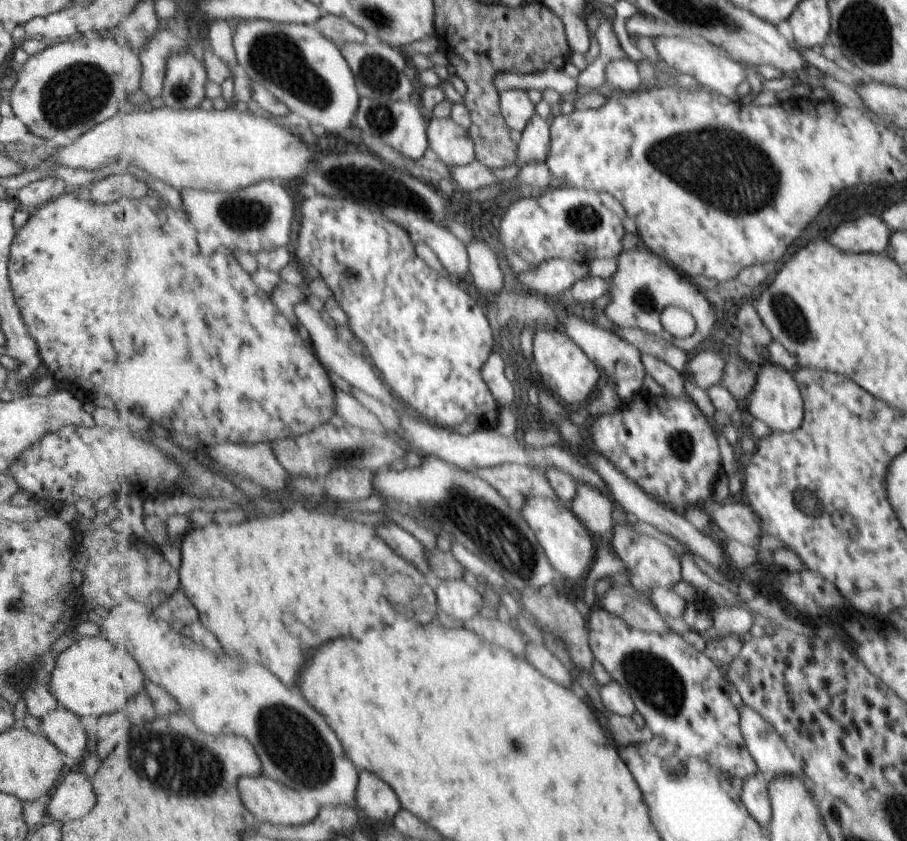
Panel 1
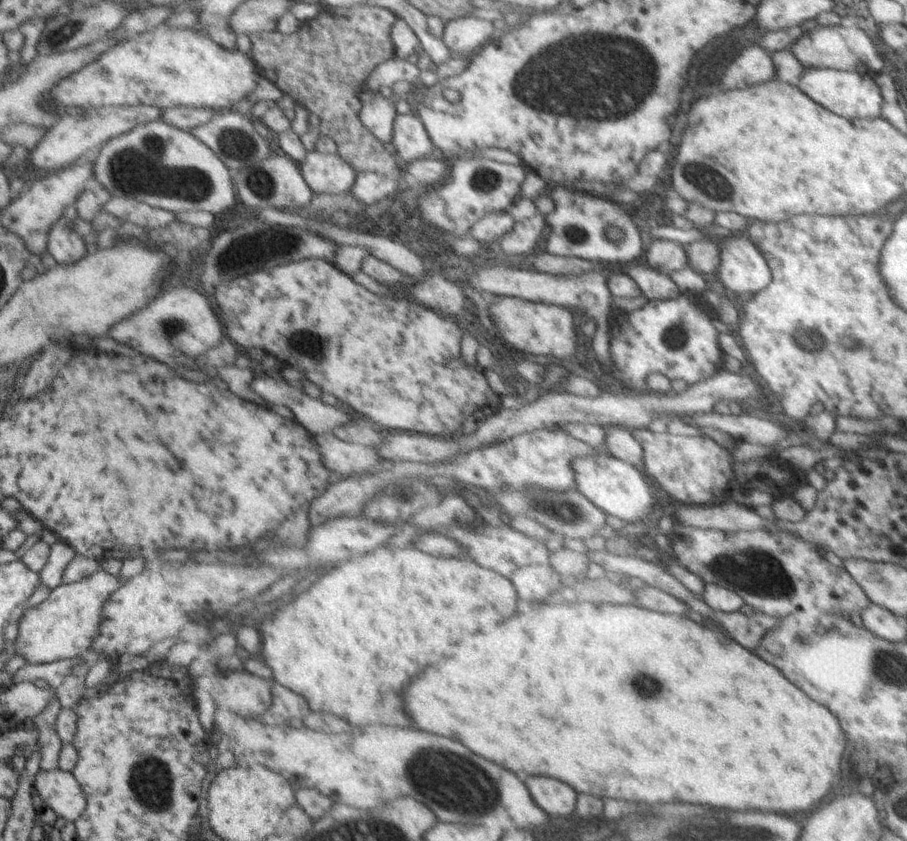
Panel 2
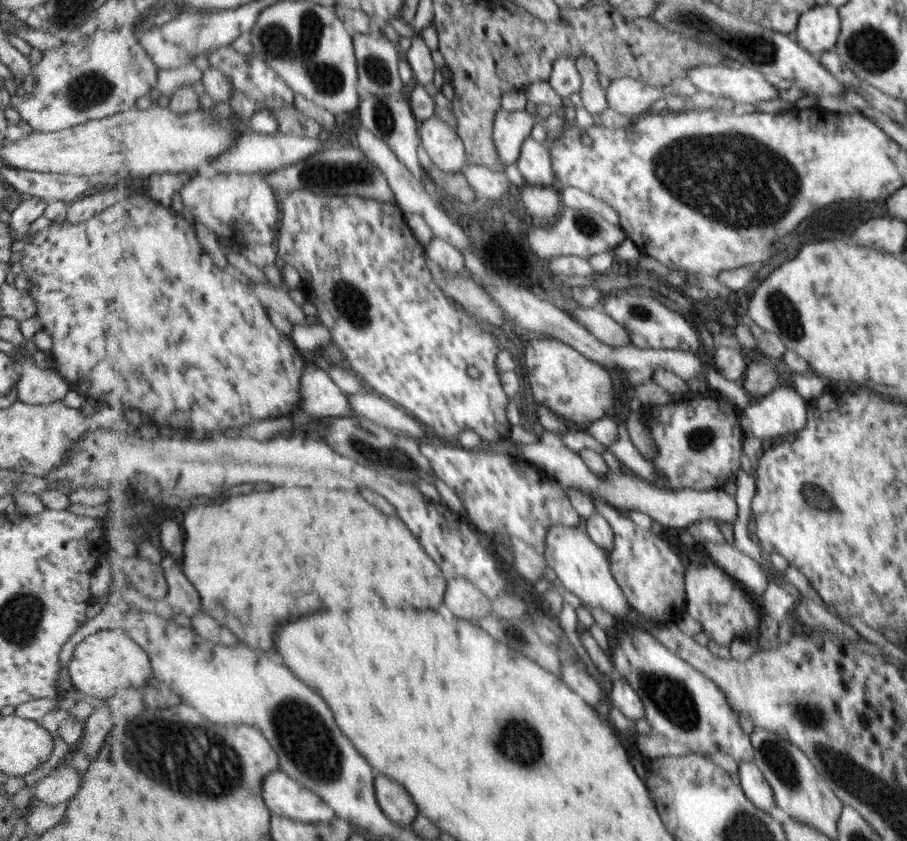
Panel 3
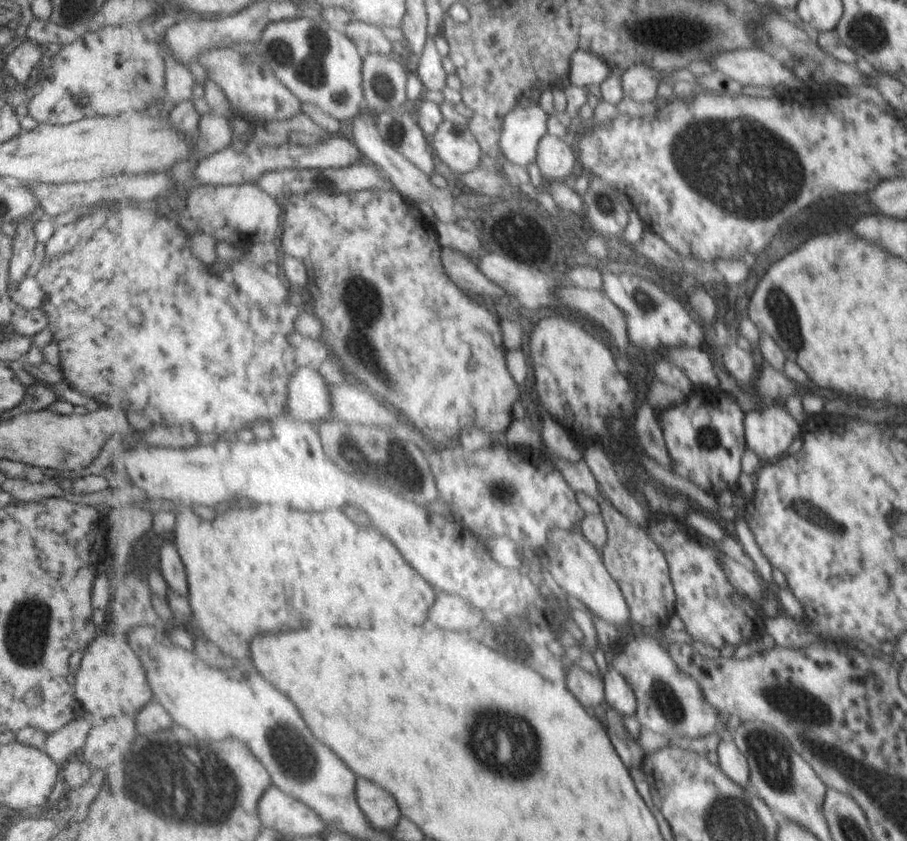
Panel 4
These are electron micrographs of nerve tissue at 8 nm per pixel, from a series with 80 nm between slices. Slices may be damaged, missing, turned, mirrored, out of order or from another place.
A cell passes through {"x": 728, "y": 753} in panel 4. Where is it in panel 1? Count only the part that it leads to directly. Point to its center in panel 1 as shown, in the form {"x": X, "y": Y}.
{"x": 755, "y": 793}

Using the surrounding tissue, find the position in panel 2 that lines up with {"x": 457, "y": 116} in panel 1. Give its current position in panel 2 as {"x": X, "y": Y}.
{"x": 324, "y": 145}

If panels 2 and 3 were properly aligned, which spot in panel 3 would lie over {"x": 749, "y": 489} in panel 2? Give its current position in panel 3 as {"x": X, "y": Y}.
{"x": 696, "y": 613}

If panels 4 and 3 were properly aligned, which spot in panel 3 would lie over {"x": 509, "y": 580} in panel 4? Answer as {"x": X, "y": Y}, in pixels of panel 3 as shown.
{"x": 516, "y": 575}

